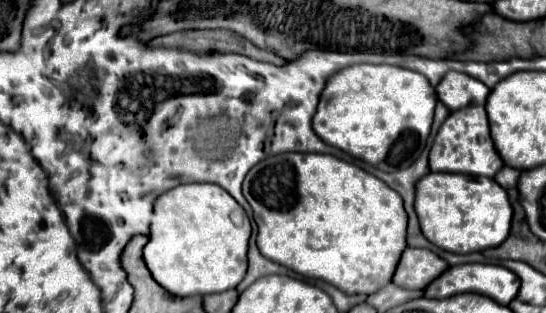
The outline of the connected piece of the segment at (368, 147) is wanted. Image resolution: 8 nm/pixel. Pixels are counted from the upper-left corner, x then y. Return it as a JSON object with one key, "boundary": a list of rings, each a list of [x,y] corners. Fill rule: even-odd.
{"boundary":[[[353,64],[329,76],[313,116],[313,130],[329,146],[395,172],[413,164],[423,152],[435,104],[433,86],[419,72],[389,64]]]}

